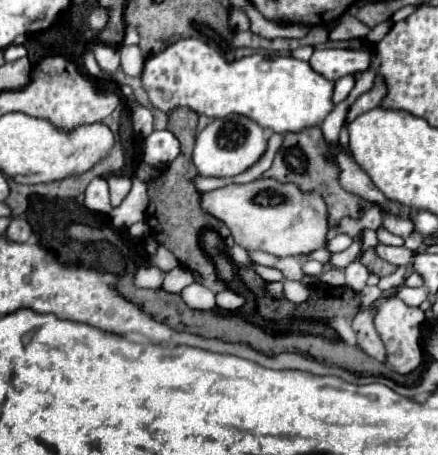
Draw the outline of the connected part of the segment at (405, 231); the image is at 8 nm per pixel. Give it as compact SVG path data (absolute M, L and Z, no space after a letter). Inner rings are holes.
M384 215L382 227L398 237L404 237L404 239L414 231L412 219L404 219L404 217L396 217L396 215Z

